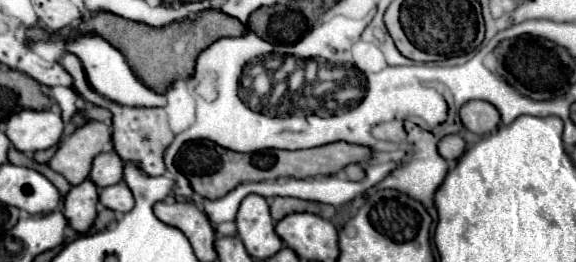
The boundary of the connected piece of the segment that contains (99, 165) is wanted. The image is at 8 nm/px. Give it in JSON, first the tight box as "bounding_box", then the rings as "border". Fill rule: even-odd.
{"bounding_box":[91,153,123,187],"border":[[[101,153],[93,159],[93,169],[91,169],[91,181],[97,187],[107,187],[107,185],[115,185],[119,181],[123,181],[123,159],[115,153]]]}

